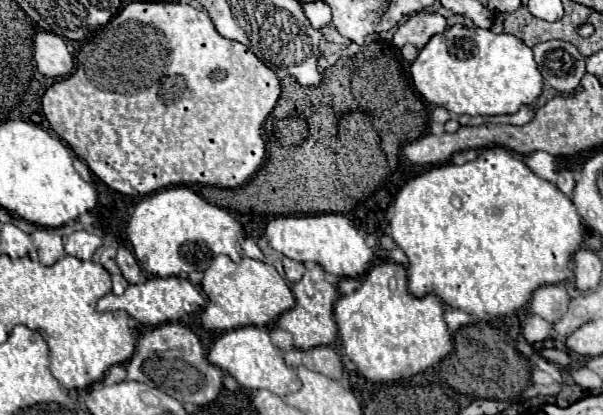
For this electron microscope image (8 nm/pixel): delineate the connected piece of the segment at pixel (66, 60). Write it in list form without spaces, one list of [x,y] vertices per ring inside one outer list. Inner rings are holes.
[[[40,31],[34,37],[34,65],[42,75],[66,77],[74,69],[74,55],[62,37]]]

